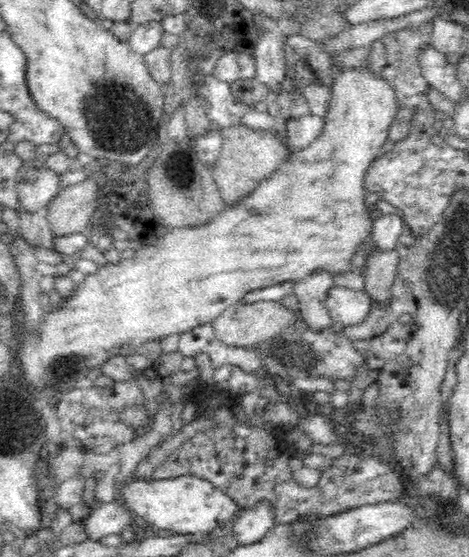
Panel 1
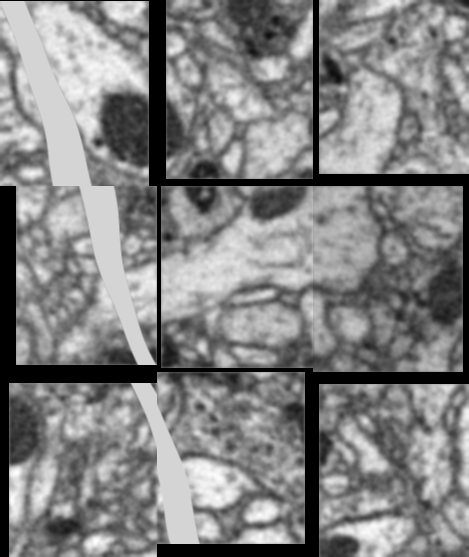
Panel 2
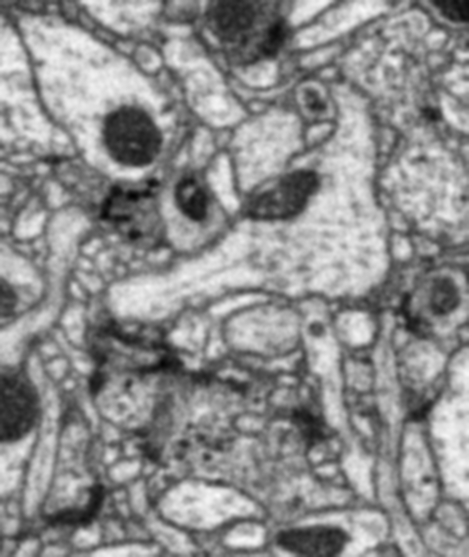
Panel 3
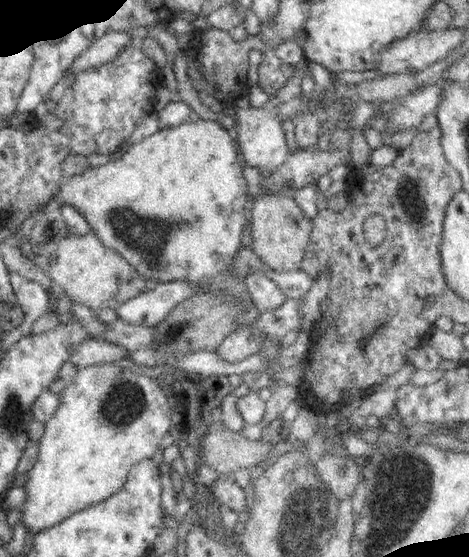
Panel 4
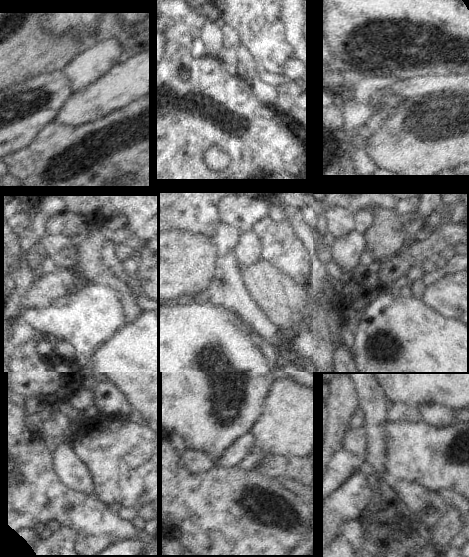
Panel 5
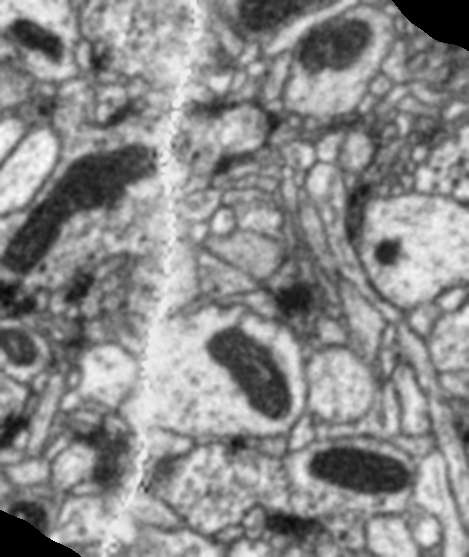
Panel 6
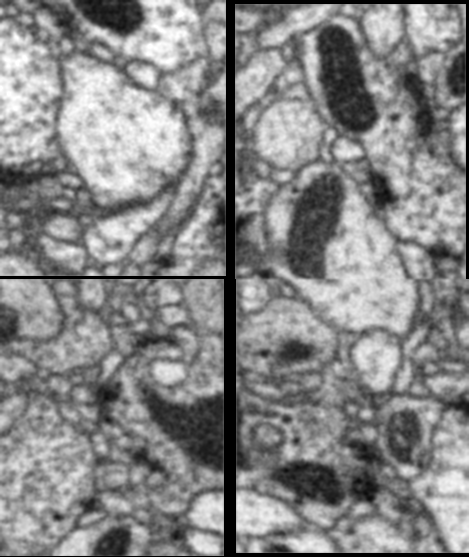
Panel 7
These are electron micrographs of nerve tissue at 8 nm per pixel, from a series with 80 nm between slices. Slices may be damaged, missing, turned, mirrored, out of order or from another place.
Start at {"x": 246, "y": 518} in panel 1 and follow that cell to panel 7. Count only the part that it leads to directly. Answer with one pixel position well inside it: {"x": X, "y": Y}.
{"x": 208, "y": 545}

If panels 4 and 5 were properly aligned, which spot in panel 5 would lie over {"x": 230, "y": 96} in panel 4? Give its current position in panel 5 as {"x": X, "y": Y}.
{"x": 74, "y": 364}

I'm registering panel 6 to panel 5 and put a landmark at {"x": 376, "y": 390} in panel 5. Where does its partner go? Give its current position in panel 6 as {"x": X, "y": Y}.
{"x": 395, "y": 307}

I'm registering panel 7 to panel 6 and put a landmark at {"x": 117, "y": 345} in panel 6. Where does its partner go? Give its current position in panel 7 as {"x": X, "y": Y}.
{"x": 347, "y": 353}

